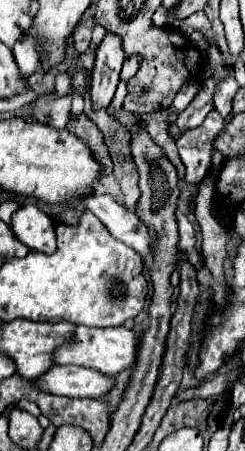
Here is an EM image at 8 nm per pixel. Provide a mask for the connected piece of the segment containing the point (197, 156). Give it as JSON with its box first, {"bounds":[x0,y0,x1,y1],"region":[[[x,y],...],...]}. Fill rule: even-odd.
{"bounds":[176,109,224,184],"region":[[[215,109],[212,110],[200,128],[190,128],[182,132],[176,140],[180,160],[186,166],[186,182],[200,184],[204,176],[210,172],[210,156],[212,156],[212,140],[222,130],[224,118]]]}

